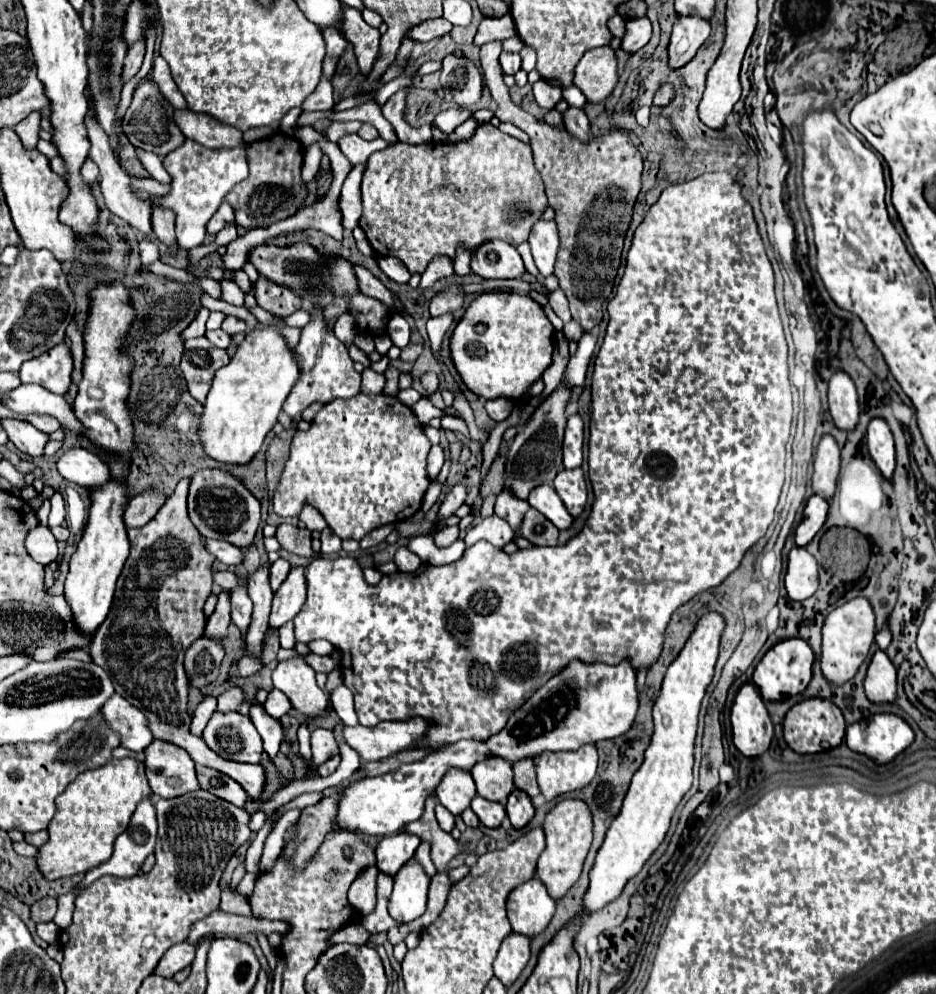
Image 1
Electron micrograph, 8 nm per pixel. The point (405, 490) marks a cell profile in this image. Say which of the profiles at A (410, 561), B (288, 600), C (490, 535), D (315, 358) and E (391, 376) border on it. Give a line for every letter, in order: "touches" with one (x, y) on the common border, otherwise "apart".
A: apart
B: apart
C: apart
D: touches (341, 397)
E: touches (389, 394)

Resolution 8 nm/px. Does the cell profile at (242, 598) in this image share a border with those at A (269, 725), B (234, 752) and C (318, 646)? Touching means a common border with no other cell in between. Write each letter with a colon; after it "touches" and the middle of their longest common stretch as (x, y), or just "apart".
A: apart
B: apart
C: apart

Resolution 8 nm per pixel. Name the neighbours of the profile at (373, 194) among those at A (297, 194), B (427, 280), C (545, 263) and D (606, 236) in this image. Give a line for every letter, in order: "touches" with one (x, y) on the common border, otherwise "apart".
A: apart
B: touches (432, 259)
C: touches (531, 226)
D: touches (539, 174)

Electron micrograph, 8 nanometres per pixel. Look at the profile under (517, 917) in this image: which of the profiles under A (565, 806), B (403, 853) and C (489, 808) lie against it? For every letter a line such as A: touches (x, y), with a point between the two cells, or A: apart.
A: touches (546, 887)
B: apart
C: apart

